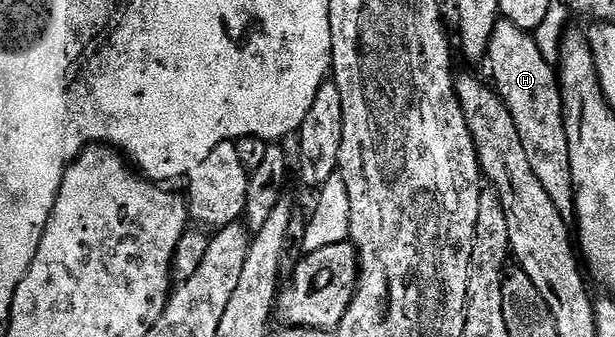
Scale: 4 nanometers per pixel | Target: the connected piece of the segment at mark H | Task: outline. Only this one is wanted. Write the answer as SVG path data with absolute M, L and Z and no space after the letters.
M504 19L498 20L489 40L488 65L493 72L495 92L505 102L507 111L511 111L531 171L535 171L539 183L543 183L543 191L547 191L551 203L555 203L562 216L572 218L575 194L558 70L545 58L543 51L539 51L537 38L532 32L515 27L515 23Z

